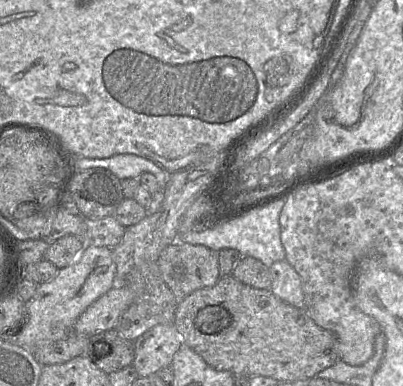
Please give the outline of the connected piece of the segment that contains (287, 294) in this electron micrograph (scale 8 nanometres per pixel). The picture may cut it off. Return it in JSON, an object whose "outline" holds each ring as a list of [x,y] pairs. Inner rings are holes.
{"outline":[[[277,261],[269,267],[271,274],[271,292],[282,301],[305,309],[302,282],[299,274],[288,261]]]}

